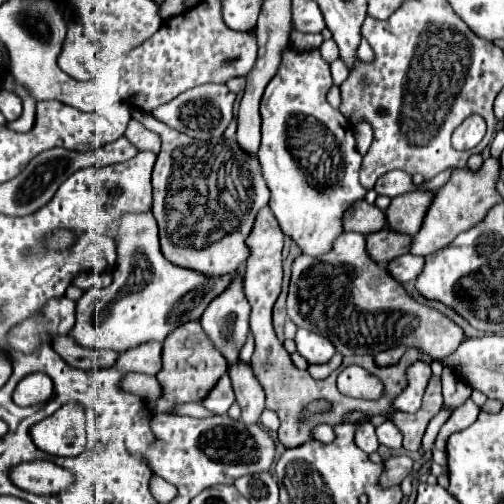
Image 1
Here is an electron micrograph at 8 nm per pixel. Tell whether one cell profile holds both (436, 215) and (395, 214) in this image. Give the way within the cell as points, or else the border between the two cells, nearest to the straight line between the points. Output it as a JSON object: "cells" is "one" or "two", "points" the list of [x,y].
{"cells":"two","points":[[411,236],[416,235],[422,226],[433,192]]}

